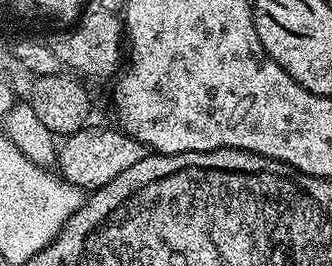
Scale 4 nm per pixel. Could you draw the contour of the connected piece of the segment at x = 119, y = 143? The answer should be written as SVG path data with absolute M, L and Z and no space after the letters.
M88 125L78 132L69 134L63 141L65 142L61 142L57 148L57 172L70 185L83 191L93 191L104 186L105 183L110 183L122 171L150 154L146 144L140 143L136 138L114 127L100 129Z

